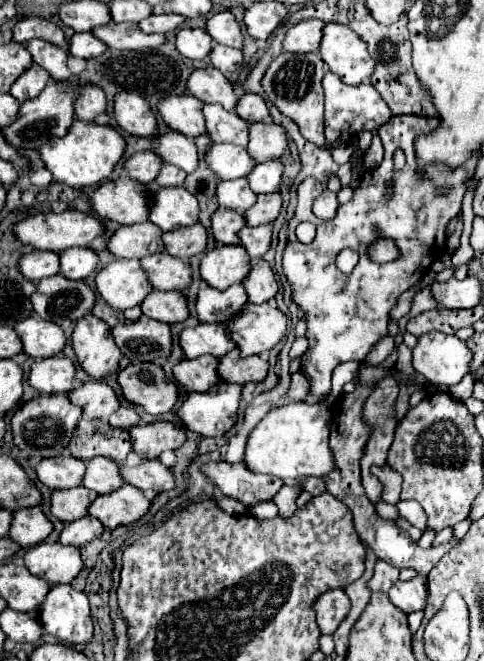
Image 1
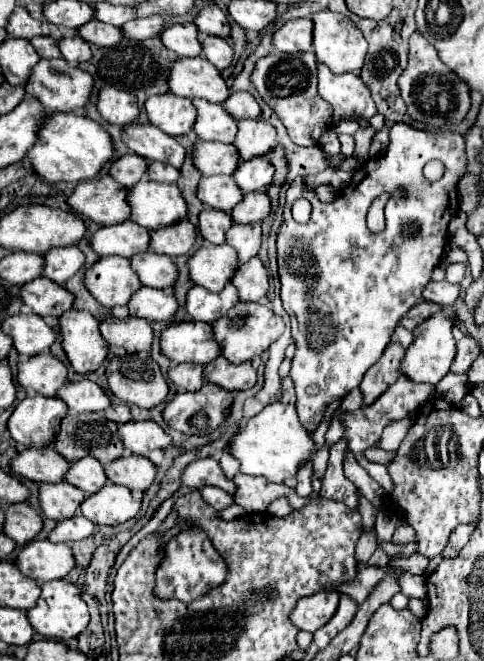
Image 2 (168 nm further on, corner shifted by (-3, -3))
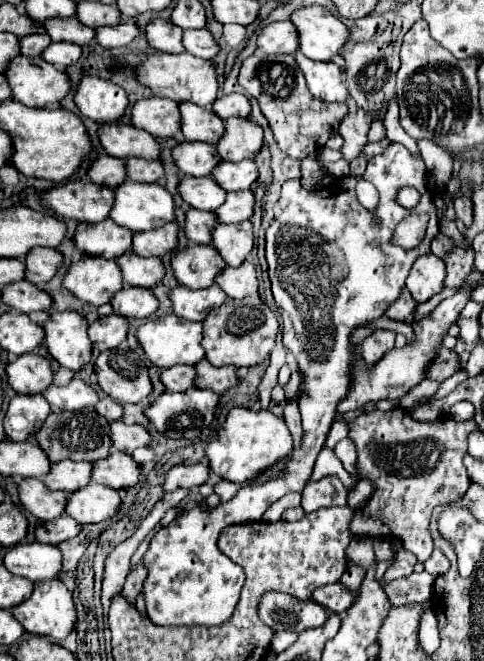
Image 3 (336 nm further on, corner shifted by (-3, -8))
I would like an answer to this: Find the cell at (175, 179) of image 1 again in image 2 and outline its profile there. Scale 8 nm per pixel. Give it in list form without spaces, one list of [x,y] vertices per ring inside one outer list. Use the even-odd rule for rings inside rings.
[[[148,163],[148,179],[160,181],[160,183],[176,183],[180,171],[176,167],[170,167],[166,163]]]

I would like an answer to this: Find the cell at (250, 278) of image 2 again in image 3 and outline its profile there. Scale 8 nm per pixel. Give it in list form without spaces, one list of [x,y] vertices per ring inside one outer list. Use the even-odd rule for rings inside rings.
[[[244,262],[240,268],[224,268],[218,278],[216,284],[228,294],[228,298],[246,298],[246,296],[254,296],[258,294],[258,274],[256,274],[256,266],[252,262]]]

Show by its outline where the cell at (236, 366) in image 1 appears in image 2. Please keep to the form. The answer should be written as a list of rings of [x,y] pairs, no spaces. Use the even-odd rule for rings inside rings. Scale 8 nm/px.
[[[218,357],[214,359],[214,363],[208,363],[204,367],[204,379],[234,393],[250,389],[256,383],[256,369],[248,361],[232,365],[224,357]]]

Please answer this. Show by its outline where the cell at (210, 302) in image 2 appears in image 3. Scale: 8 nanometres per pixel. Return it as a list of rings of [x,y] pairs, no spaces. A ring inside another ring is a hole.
[[[214,284],[208,290],[190,290],[186,286],[178,286],[170,292],[174,314],[188,322],[204,322],[212,308],[218,308],[226,302],[226,292]]]

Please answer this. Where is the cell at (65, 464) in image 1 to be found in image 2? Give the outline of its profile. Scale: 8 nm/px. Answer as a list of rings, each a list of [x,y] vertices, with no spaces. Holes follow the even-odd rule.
[[[26,447],[10,461],[10,467],[14,473],[36,483],[60,483],[64,481],[64,473],[68,471],[70,463],[52,447]]]

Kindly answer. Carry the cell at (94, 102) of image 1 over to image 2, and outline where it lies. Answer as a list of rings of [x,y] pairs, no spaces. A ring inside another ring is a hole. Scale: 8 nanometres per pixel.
[[[40,59],[34,65],[34,71],[30,71],[30,79],[26,81],[26,93],[36,101],[40,101],[46,111],[82,113],[82,107],[90,97],[90,91],[92,91],[92,77],[78,67],[70,67],[64,59]]]

